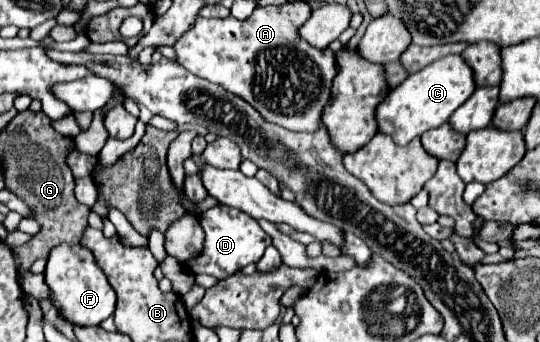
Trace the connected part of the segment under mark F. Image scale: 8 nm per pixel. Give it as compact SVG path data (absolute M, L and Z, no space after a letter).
M57 245L49 255L45 267L45 283L49 287L49 301L59 309L59 315L71 325L99 325L115 311L115 291L101 267L95 263L89 249L83 245Z

